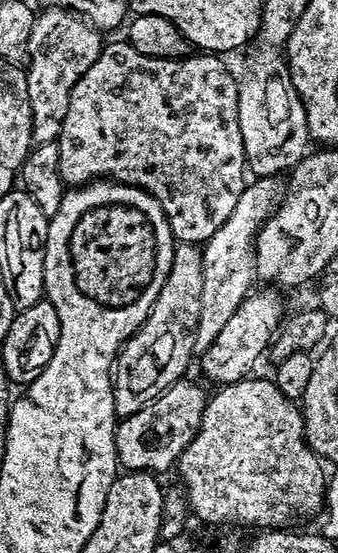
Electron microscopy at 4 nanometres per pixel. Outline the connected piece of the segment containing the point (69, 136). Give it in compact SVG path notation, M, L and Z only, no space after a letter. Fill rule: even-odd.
M107 41L103 45L100 56L84 76L72 88L72 96L68 100L68 116L64 116L62 131L58 133L58 151L60 152L60 176L67 187L81 186L91 180L110 180L123 182L129 186L138 186L146 190L164 208L166 219L170 225L170 231L178 242L193 242L205 244L211 236L232 216L232 208L236 208L236 200L244 192L248 185L248 167L246 165L246 153L244 152L244 136L240 136L240 116L238 115L238 79L235 71L230 71L222 63L219 55L209 52L194 52L184 58L153 58L144 56L144 52L136 52L129 42Z

